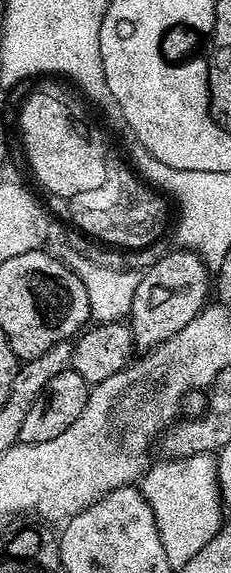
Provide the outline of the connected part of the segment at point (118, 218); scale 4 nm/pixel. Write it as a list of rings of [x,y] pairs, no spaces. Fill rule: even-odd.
[[[112,166],[107,179],[97,189],[85,189],[69,200],[71,219],[84,236],[115,249],[138,249],[162,240],[167,227],[169,203],[158,190],[152,189],[134,170]]]

